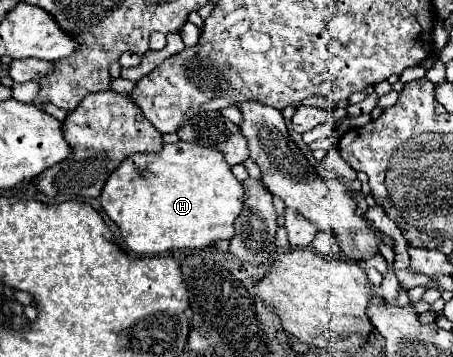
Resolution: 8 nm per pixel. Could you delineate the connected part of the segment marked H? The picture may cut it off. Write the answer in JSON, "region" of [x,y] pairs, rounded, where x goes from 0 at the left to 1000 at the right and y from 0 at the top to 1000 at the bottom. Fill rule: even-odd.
{"region":[[[395,395],[386,406],[364,406],[351,429],[298,429],[289,440],[280,440],[241,496],[241,507],[232,513],[227,524],[227,541],[223,541],[223,574],[232,585],[232,597],[241,602],[241,613],[263,636],[267,647],[267,664],[272,675],[280,681],[280,692],[307,714],[347,714],[355,703],[369,703],[369,697],[448,697],[457,686],[466,686],[466,675],[510,675],[514,658],[519,658],[519,619],[523,608],[532,602],[536,591],[536,574],[541,569],[541,524],[519,501],[519,490],[510,485],[510,462],[497,457],[488,423],[479,417],[461,417],[461,412],[444,412],[439,401],[408,401],[408,395]]]}

